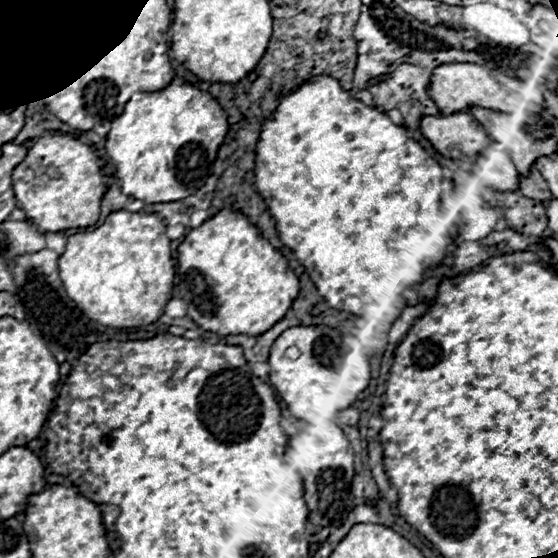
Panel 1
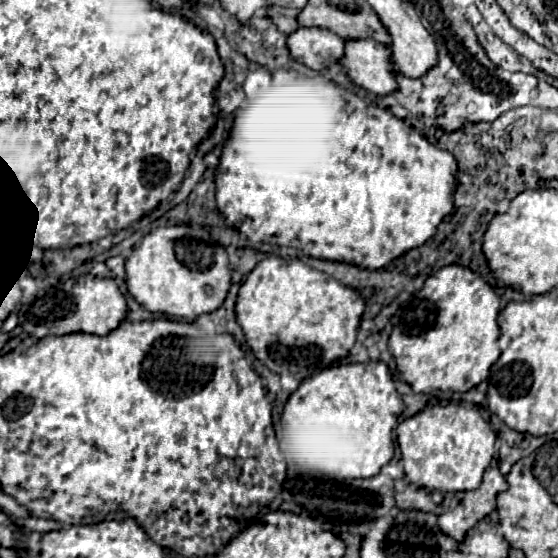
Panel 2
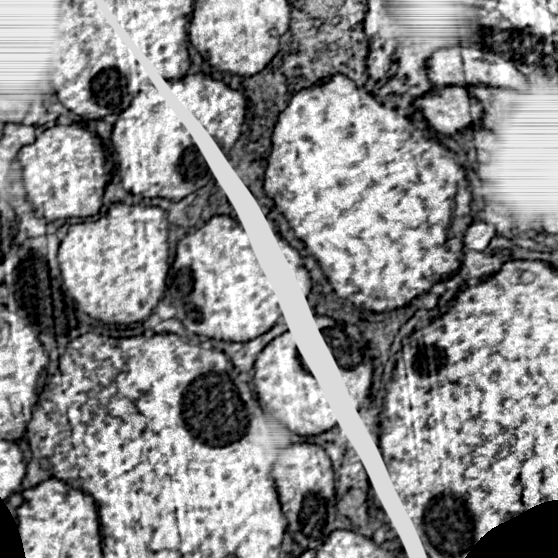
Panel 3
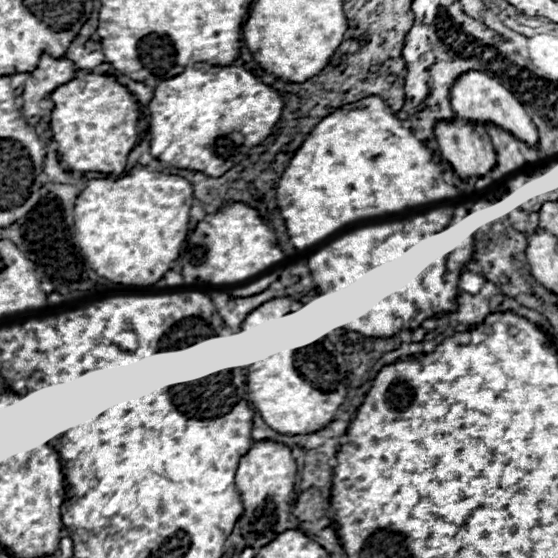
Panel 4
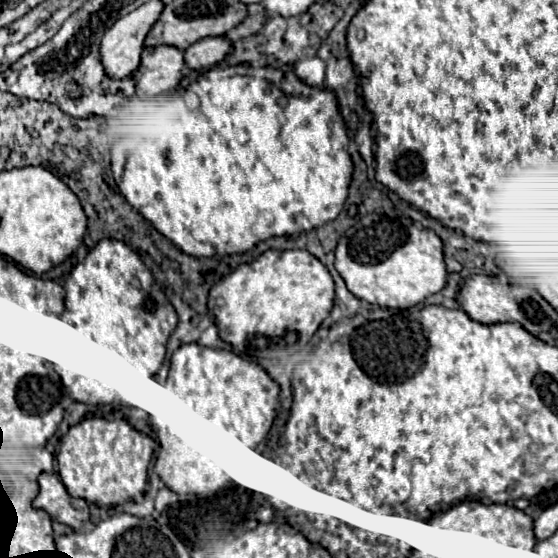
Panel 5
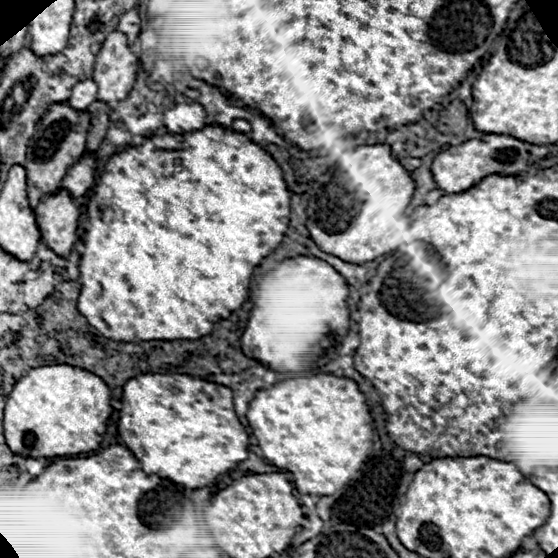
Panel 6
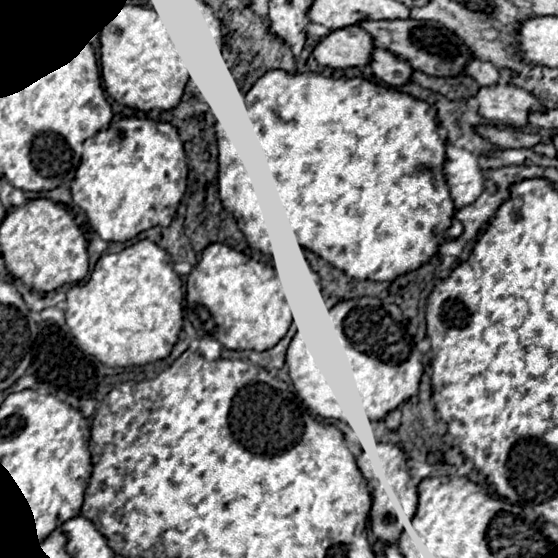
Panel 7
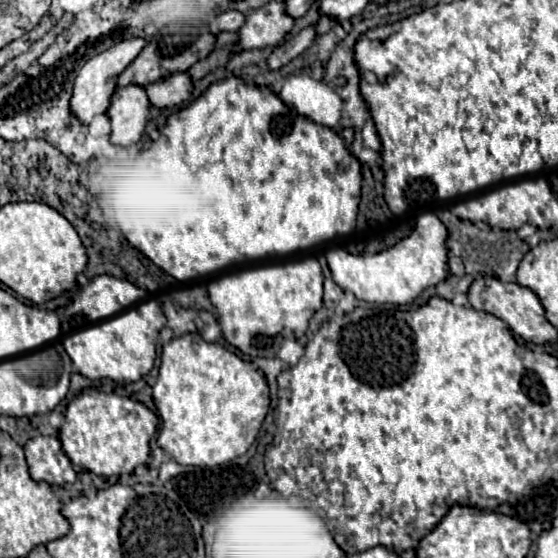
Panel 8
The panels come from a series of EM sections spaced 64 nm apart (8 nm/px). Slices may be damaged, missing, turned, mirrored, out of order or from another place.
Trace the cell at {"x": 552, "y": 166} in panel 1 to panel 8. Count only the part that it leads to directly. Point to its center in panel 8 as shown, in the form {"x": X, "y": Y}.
{"x": 231, "y": 21}

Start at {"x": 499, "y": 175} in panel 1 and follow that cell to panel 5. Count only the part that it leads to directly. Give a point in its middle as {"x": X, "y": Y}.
{"x": 203, "y": 55}

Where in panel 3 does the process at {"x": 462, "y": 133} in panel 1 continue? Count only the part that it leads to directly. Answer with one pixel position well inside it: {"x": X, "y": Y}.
{"x": 452, "y": 109}

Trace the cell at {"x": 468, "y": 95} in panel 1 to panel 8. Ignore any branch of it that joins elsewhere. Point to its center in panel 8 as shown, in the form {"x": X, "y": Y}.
{"x": 98, "y": 80}

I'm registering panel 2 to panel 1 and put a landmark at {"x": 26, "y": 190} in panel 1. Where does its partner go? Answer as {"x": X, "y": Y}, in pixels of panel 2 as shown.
{"x": 452, "y": 481}

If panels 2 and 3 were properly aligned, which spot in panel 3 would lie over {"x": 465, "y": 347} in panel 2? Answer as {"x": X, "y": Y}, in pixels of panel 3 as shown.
{"x": 152, "y": 125}

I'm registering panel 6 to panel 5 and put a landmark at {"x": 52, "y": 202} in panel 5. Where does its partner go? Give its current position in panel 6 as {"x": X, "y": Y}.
{"x": 63, "y": 388}

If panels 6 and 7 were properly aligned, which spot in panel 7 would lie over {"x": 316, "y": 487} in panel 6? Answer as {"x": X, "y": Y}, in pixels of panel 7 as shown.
{"x": 72, "y": 308}

